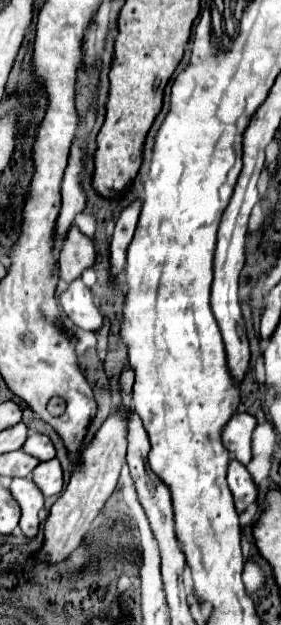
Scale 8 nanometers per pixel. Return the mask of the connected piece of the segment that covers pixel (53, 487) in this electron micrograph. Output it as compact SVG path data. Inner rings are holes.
M57 458L41 462L33 470L33 482L39 486L43 496L57 496L63 490L63 478L61 478L61 464Z

